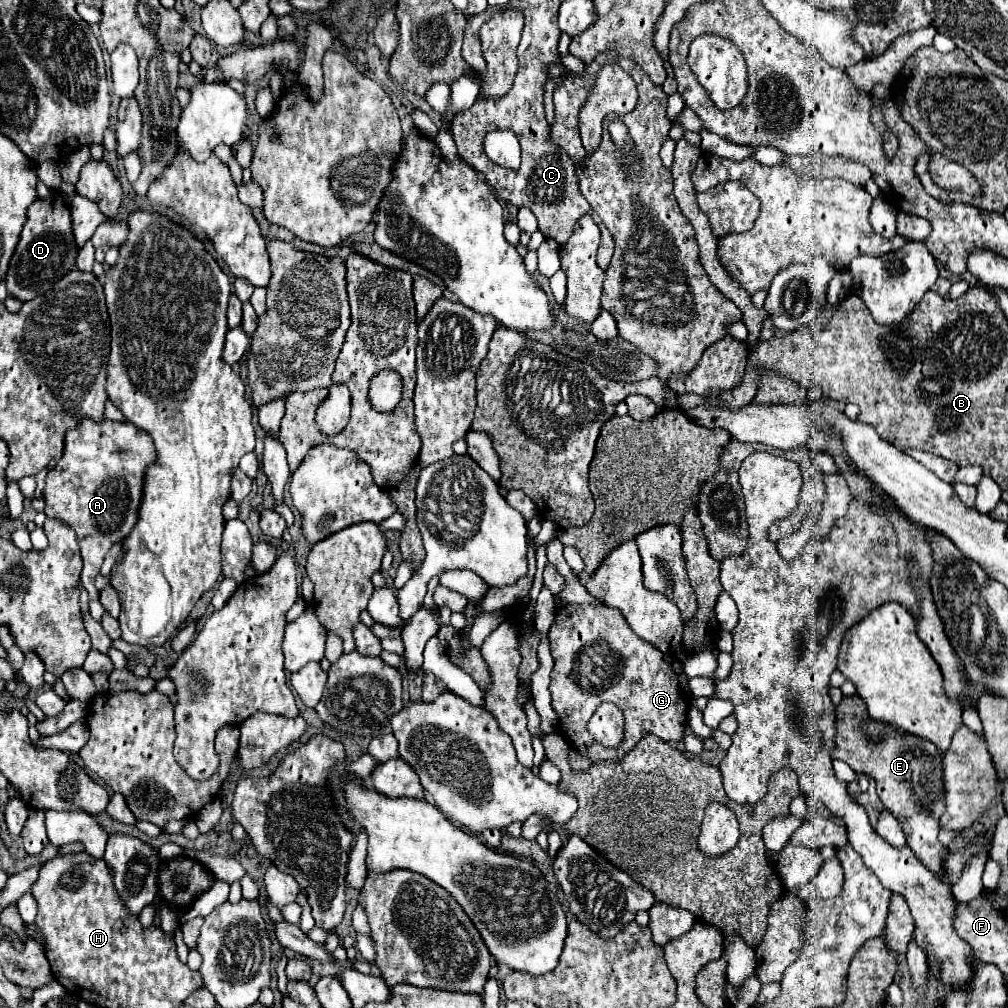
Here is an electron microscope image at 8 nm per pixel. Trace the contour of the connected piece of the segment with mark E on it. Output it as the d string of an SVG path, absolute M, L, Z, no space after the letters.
M858 695L844 697L836 707L836 747L832 749L832 759L848 763L854 773L864 773L876 781L878 795L884 807L898 819L902 831L906 833L906 845L912 853L926 865L936 877L944 877L944 853L946 847L938 841L938 819L944 809L944 789L942 789L942 757L938 749L920 737L906 735L890 729L886 739L878 745L866 741L860 731L860 723L866 717L866 705Z

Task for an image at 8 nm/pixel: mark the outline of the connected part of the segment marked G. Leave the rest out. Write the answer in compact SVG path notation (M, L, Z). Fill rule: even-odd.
M588 603L566 605L562 613L556 611L548 641L554 657L550 693L552 707L558 713L556 731L570 747L586 753L596 763L604 759L622 759L646 733L666 743L682 739L692 699L682 663L678 657L666 655L642 641L618 609ZM604 701L614 703L624 713L624 739L618 747L622 751L600 747L586 729L590 717Z

